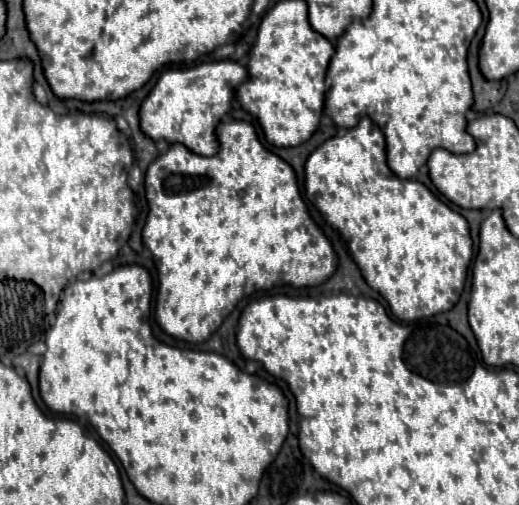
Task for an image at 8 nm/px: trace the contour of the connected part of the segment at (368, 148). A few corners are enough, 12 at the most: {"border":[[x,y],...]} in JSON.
{"border":[[369,117],[305,163],[305,197],[409,323],[459,301],[469,225],[389,171]]}

